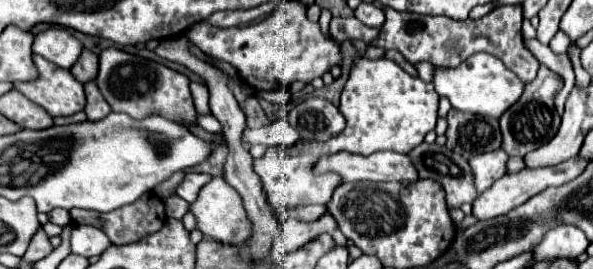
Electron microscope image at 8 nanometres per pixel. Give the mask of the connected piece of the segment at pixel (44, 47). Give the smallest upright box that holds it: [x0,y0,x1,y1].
[32,26,82,70]

